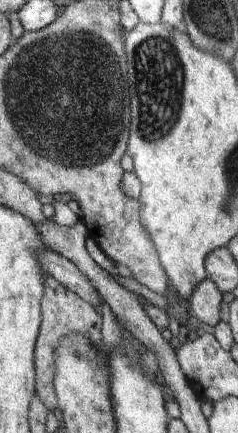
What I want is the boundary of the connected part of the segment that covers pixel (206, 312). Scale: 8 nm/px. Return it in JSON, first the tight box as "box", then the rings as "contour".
{"box":[187,278,221,327],"contour":[[[207,278],[195,288],[193,295],[187,301],[201,322],[215,327],[221,321],[219,317],[221,315],[221,296],[219,288]]]}

